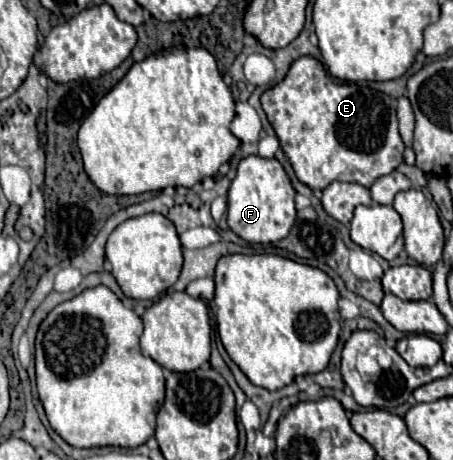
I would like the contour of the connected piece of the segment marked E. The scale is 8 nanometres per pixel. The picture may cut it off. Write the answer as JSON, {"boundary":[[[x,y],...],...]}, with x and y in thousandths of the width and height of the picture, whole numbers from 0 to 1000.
{"boundary":[[[691,122],[656,126],[642,139],[629,174],[576,209],[576,226],[634,348],[647,361],[656,391],[678,400],[687,413],[717,413],[740,391],[788,396],[815,409],[832,387],[863,378],[890,352],[894,317],[876,283],[876,217],[806,183],[731,174],[717,161],[713,139]]]}

